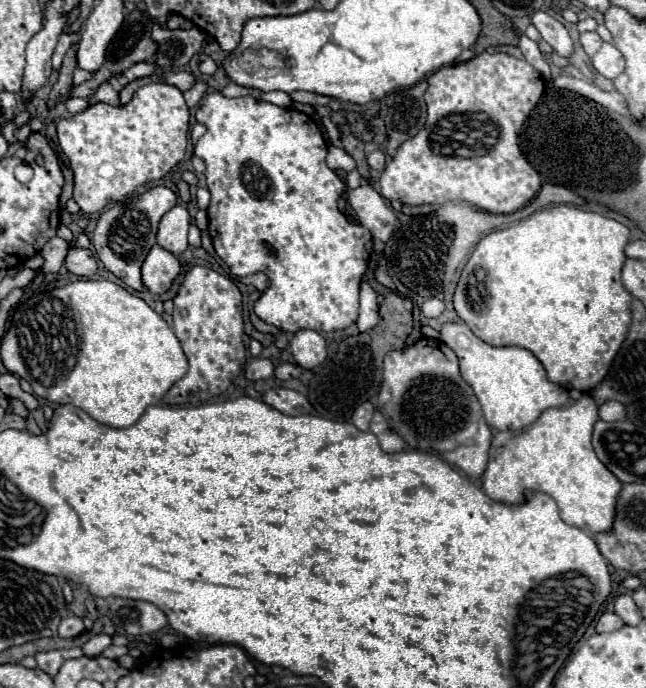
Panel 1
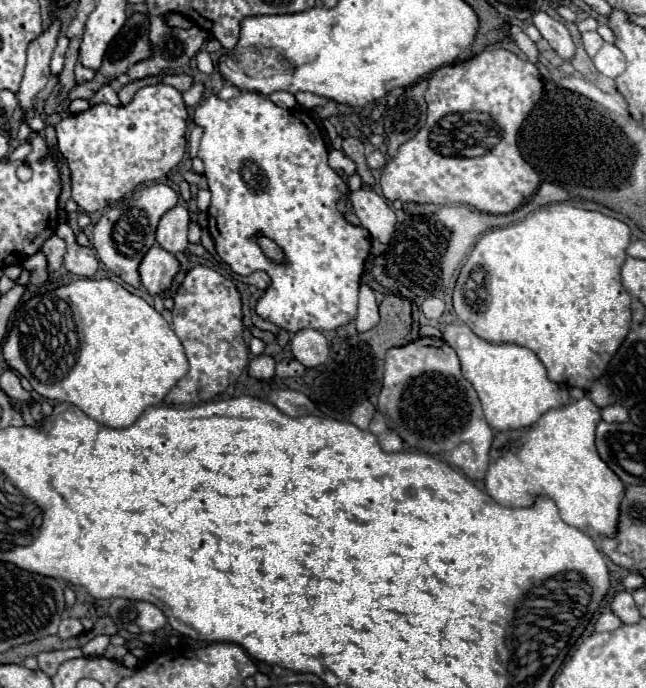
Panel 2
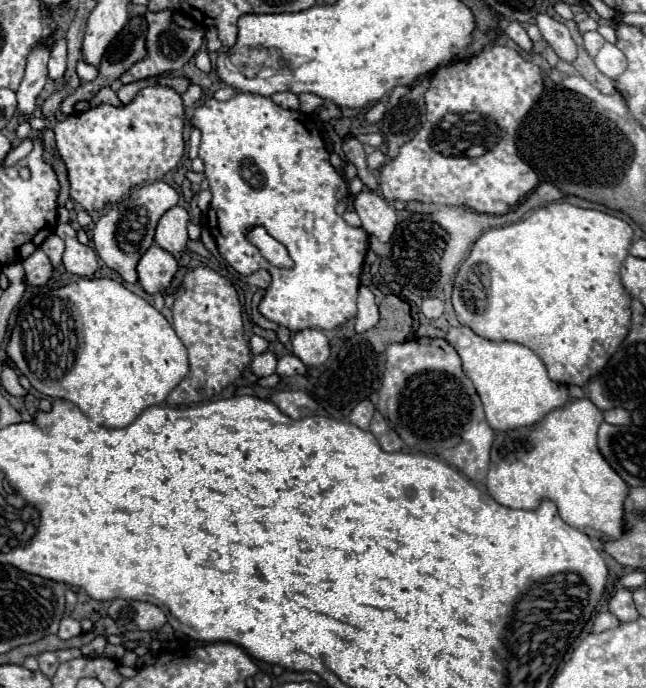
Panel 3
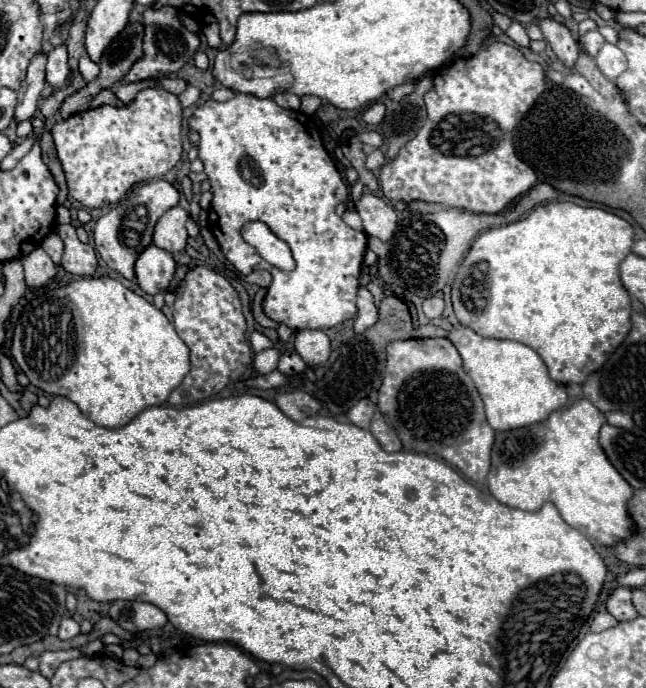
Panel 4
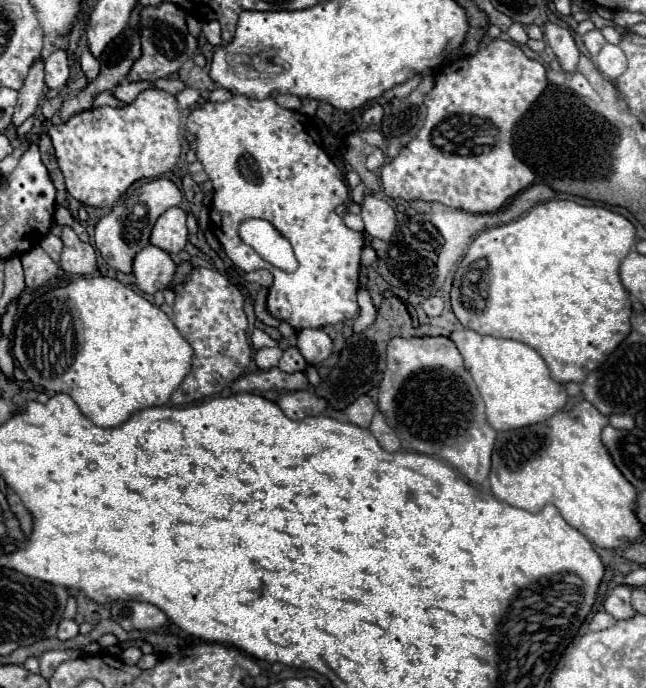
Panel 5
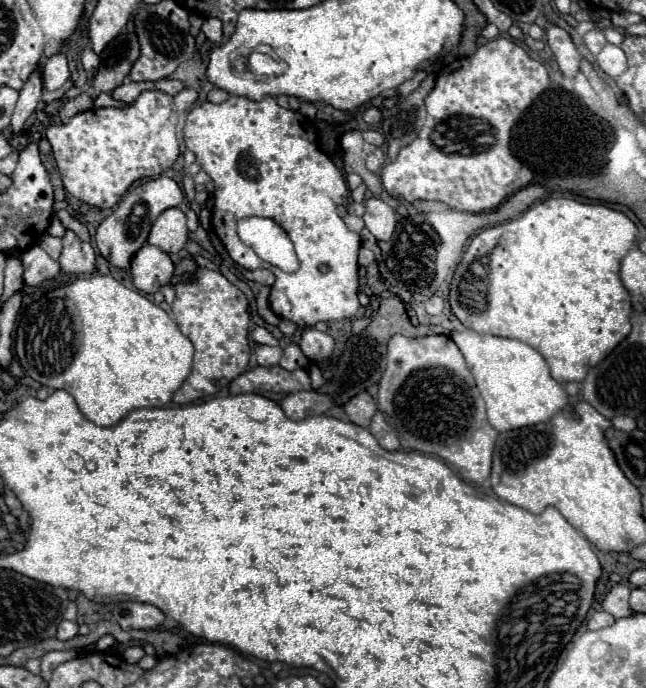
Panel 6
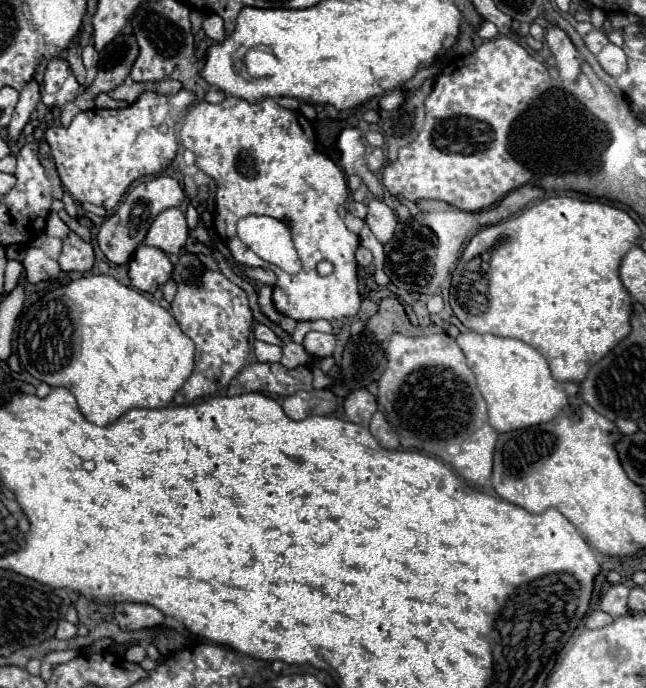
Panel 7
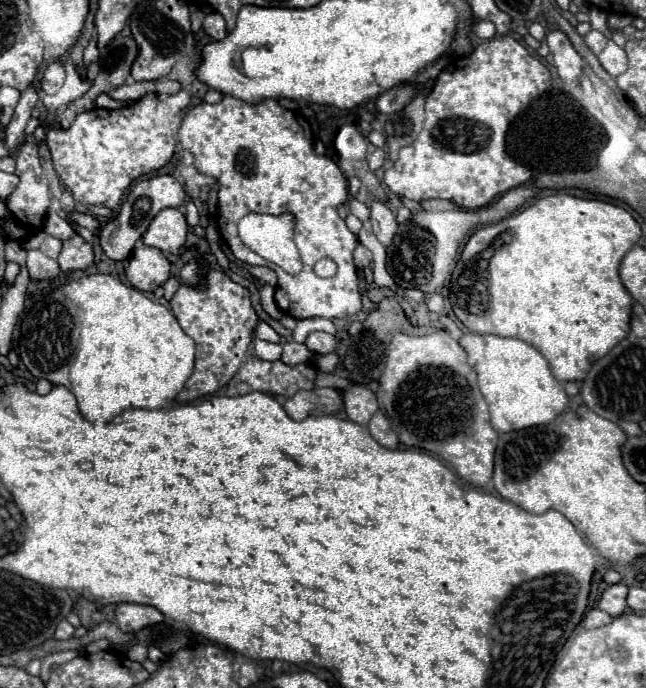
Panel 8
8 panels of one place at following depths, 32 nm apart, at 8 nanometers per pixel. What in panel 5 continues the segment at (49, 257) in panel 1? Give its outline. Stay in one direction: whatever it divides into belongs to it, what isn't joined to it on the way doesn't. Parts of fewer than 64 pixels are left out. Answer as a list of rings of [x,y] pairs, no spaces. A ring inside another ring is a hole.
[[[46,234],[42,240],[40,240],[40,246],[46,250],[46,254],[52,258],[52,260],[60,260],[60,252],[62,252],[62,240],[54,234]]]

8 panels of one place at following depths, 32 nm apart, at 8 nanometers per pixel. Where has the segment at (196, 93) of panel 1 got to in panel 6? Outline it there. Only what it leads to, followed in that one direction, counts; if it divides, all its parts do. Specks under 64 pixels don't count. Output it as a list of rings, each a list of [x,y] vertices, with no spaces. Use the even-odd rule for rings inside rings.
[[[184,88],[182,92],[178,92],[178,94],[172,98],[174,110],[178,110],[178,112],[190,110],[190,108],[192,108],[192,104],[196,102],[196,98],[198,98],[198,94],[196,94],[194,90],[188,90],[188,88]]]

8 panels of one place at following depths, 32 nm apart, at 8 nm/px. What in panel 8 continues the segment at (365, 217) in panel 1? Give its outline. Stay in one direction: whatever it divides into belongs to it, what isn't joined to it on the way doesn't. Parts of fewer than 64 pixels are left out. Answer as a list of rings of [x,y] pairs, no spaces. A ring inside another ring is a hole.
[[[374,200],[370,204],[370,222],[372,222],[372,230],[374,230],[376,238],[384,246],[390,246],[392,238],[394,238],[394,234],[398,230],[398,222],[396,222],[394,214],[390,212],[390,208],[384,202]]]

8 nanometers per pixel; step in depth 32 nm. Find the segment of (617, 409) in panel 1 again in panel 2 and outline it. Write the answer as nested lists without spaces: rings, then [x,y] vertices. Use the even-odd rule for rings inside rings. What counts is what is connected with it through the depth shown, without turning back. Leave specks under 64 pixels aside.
[[[620,404],[602,408],[602,420],[604,422],[628,422],[628,410]]]

